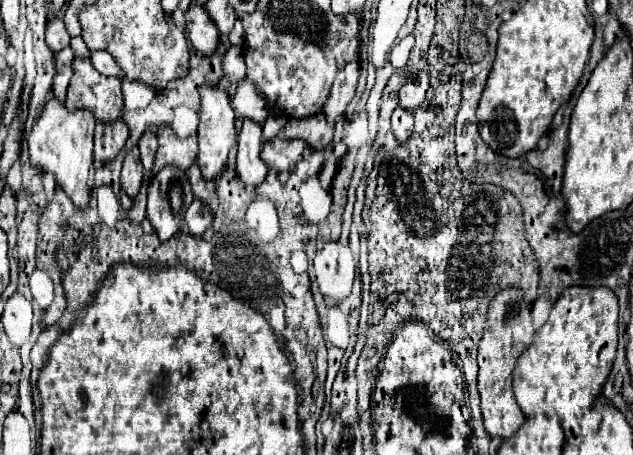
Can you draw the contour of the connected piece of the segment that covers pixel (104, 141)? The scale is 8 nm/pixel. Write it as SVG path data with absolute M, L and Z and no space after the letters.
M124 121L116 123L98 123L94 133L94 159L102 165L116 159L118 153L124 151L128 141L128 127Z

